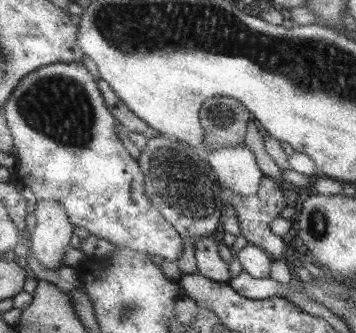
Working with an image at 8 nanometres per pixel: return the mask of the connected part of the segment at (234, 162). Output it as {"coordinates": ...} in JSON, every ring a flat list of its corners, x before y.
{"coordinates":[[247,145,220,148,209,152,208,164,226,191,251,198,259,193,264,175,253,151]]}

